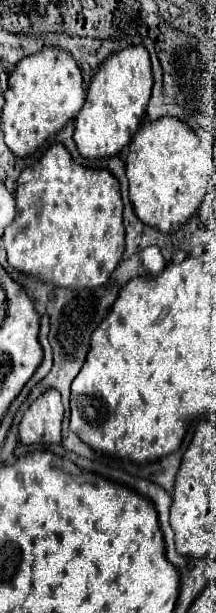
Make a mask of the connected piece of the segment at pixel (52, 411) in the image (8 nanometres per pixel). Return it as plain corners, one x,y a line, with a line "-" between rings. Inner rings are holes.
46,390
24,412
20,422
20,442
30,444
56,444
62,440
64,406
56,390

